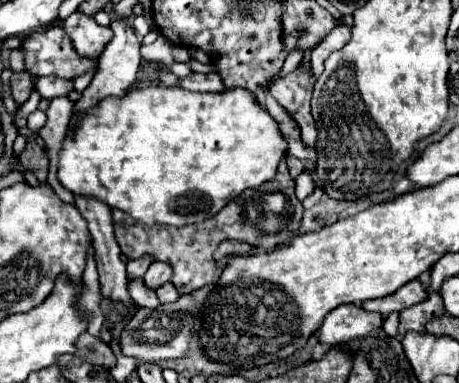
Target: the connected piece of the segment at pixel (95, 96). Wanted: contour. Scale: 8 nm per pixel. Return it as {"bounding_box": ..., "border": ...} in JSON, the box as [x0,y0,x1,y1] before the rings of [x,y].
{"bounding_box":[74,18,142,116],"border":[[[116,18],[110,22],[110,28],[114,32],[110,44],[106,44],[106,50],[100,54],[98,58],[98,68],[96,74],[90,82],[90,86],[82,92],[82,98],[74,104],[74,116],[80,116],[82,110],[90,110],[94,106],[98,106],[98,102],[110,94],[126,94],[128,88],[136,82],[136,74],[140,72],[140,64],[142,64],[142,56],[140,56],[140,42],[132,30],[132,26],[124,20],[124,18]]]}

